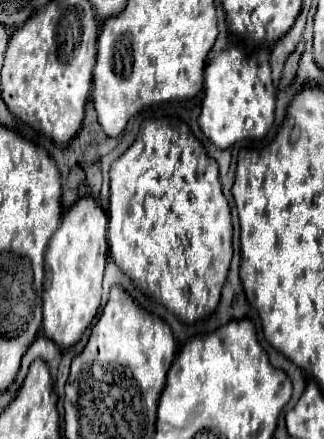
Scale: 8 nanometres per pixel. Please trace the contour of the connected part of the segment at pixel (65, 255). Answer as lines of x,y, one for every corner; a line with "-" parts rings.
81,197
61,219
61,227
51,237
45,251
43,283
43,335
53,339
61,349
75,345
91,319
97,315
101,301
101,281
107,263
107,213
93,197

